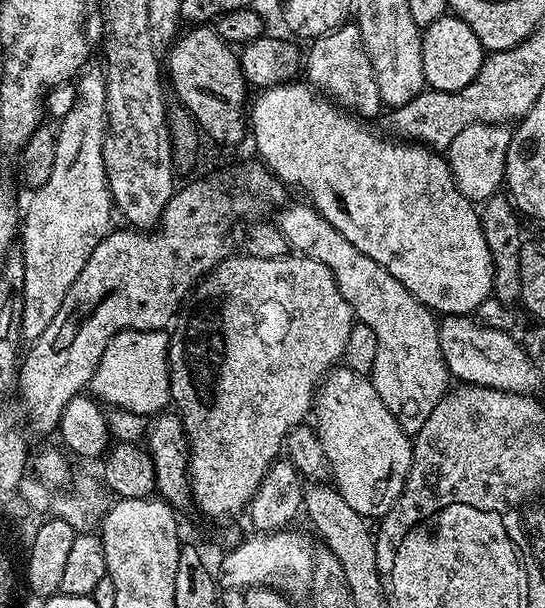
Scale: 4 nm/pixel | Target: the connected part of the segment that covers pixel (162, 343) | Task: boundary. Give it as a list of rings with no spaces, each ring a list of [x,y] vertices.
[[[165,330],[161,331],[121,331],[108,341],[100,357],[100,365],[90,378],[89,394],[103,404],[111,403],[111,408],[119,411],[131,411],[137,415],[153,417],[169,408],[170,397],[170,340]]]

